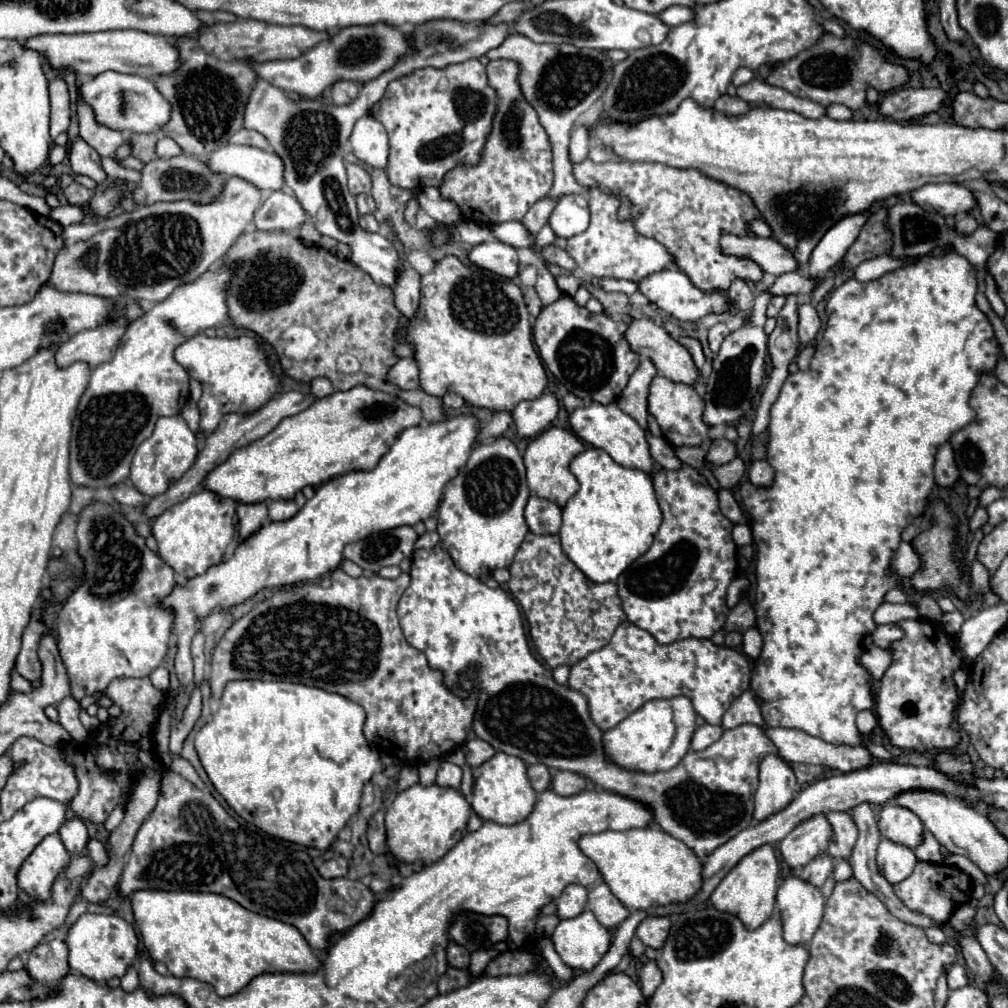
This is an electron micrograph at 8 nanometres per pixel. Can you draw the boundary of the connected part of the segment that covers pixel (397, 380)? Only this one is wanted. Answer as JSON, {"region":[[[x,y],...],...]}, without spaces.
{"region":[[[400,358],[396,366],[388,372],[388,380],[402,390],[420,388],[420,368],[414,358]]]}

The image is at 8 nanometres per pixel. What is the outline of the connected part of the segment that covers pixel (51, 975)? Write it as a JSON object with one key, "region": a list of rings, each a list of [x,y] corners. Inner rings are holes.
{"region":[[[54,938],[50,942],[38,944],[32,950],[26,968],[34,980],[56,986],[70,972],[66,942],[60,938]]]}

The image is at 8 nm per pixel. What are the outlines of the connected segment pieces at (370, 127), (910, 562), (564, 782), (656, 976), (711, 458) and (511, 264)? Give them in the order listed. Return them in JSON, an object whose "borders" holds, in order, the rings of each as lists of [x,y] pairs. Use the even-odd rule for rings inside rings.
{"borders":[[[[362,116],[356,122],[350,142],[352,142],[352,152],[364,164],[372,168],[380,168],[380,170],[388,166],[388,154],[390,154],[388,134],[384,126],[372,116]]],[[[902,542],[896,550],[896,558],[892,560],[892,570],[898,572],[898,576],[906,578],[912,576],[920,568],[920,564],[920,554],[914,550],[914,546],[910,542]]],[[[558,772],[552,778],[552,790],[560,796],[574,796],[586,788],[586,778],[576,772]]],[[[646,962],[640,970],[640,988],[642,988],[644,998],[650,998],[654,994],[660,980],[662,980],[662,976],[660,976],[660,970],[658,970],[656,962]]],[[[712,440],[708,454],[706,454],[706,462],[712,466],[722,466],[728,464],[732,458],[736,456],[736,446],[728,440]]],[[[500,240],[476,244],[470,250],[468,258],[472,264],[476,264],[484,270],[496,272],[498,276],[504,276],[504,278],[514,278],[518,274],[516,248],[512,248]]]]}

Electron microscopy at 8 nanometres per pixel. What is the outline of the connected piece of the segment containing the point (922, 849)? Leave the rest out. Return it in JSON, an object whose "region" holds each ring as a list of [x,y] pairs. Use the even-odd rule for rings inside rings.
{"region":[[[924,832],[922,842],[916,846],[916,856],[918,856],[918,860],[926,860],[926,862],[934,862],[934,864],[942,864],[940,844],[936,842],[936,838],[934,838],[930,832]]]}

